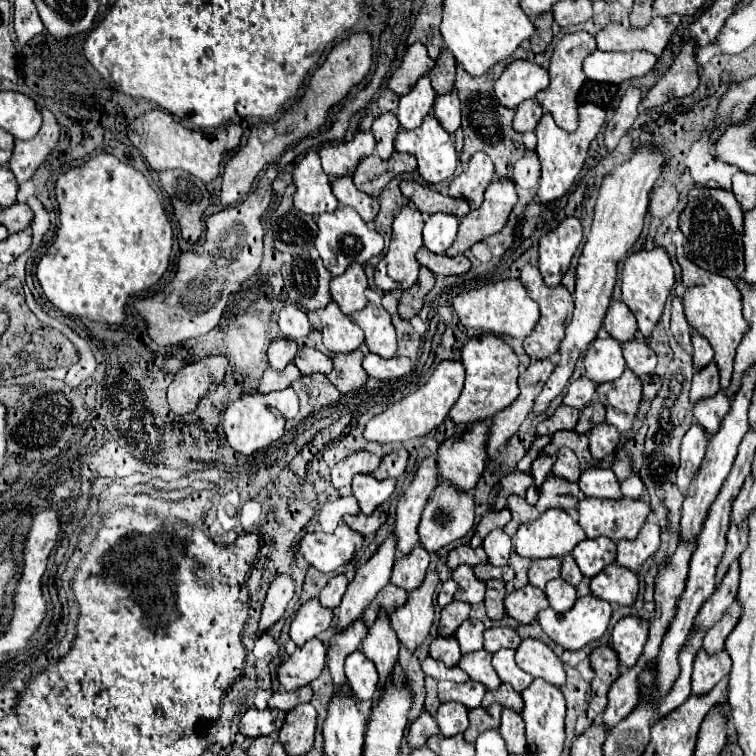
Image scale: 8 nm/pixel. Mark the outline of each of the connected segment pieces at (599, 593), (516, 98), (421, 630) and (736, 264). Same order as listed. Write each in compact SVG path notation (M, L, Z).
M619 564L605 566L597 576L591 578L591 594L611 604L631 606L639 590L637 576Z
M513 60L505 66L503 74L495 80L495 96L505 108L517 108L523 100L535 98L537 92L545 90L549 86L549 74L539 64L533 64L529 60Z
M429 568L421 588L409 592L407 602L391 614L393 628L409 652L413 652L429 636L429 628L433 624L433 592L437 584L439 576L433 568Z
M693 188L689 202L679 214L679 228L685 234L685 256L703 270L725 274L731 280L741 278L745 270L743 262L743 212L741 204L731 190L723 188Z

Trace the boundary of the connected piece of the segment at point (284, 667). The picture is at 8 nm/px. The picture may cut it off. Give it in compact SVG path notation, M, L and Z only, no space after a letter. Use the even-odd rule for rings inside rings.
M319 638L309 640L305 646L297 648L293 656L277 668L279 684L285 690L297 690L321 676L325 666L325 644Z

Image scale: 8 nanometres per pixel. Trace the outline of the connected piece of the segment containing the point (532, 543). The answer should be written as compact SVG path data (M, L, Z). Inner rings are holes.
M559 508L545 510L535 522L521 524L515 534L515 552L525 558L565 556L585 540L579 524Z

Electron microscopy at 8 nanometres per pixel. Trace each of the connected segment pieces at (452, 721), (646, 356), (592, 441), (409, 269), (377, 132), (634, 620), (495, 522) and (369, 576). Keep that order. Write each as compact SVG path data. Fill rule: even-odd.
M445 702L439 706L435 720L441 728L443 736L455 736L467 730L469 722L467 722L467 708L463 704L457 702Z
M635 338L635 340L629 340L629 342L621 344L621 348L623 348L623 356L625 356L625 362L627 362L627 368L633 370L639 378L655 370L657 356L645 342Z
M607 422L597 424L589 432L589 450L595 460L603 460L605 456L613 454L617 448L617 442L619 442L619 432L617 432L617 428L609 426Z
M403 206L391 226L391 244L389 244L385 256L381 258L381 262L375 266L375 286L377 288L381 288L381 290L407 290L415 284L417 272L419 272L415 252L423 246L421 228L423 228L423 214L413 206Z
M383 112L381 116L375 118L373 126L371 126L371 132L375 136L375 142L377 142L377 154L387 160L395 150L393 150L393 140L399 132L399 120L393 112Z
M625 616L613 628L613 648L619 654L619 662L625 668L637 664L637 656L641 656L647 642L649 622L639 616Z
M507 508L495 512L495 510L487 510L481 518L481 522L477 524L475 532L473 532L473 538L471 538L471 548L477 548L483 544L483 538L495 530L495 528L503 528L507 522L511 520L511 512Z
M393 532L387 540L377 548L377 552L355 572L353 580L347 586L347 592L339 606L339 624L337 628L347 628L353 620L361 618L369 602L377 596L377 592L389 584L391 568L397 554L397 542Z

